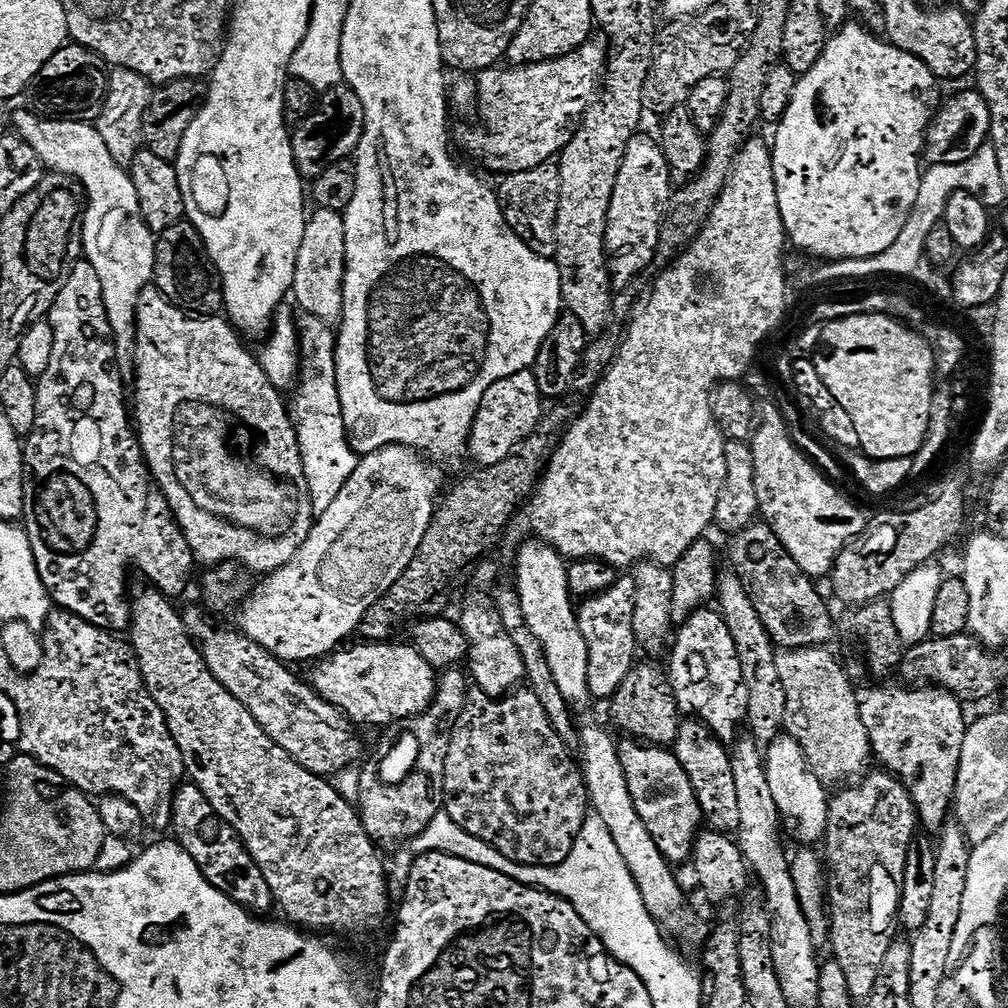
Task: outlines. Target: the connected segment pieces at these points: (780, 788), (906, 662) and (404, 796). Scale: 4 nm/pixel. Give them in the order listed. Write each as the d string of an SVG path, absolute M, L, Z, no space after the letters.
M781 734L767 745L763 761L766 778L770 782L770 794L778 805L783 827L804 846L816 846L824 839L827 830L829 789L813 774L802 746L792 736Z
M967 633L952 636L952 644L945 637L929 638L909 647L901 657L898 673L905 685L911 687L937 687L957 696L961 703L970 704L990 697L1002 684L1002 668L986 658L987 653L979 650L976 638Z
M372 766L366 767L360 776L360 804L358 800L358 811L360 821L364 823L364 829L373 841L381 845L392 844L395 840L411 841L440 812L436 808L436 784L432 784L432 776L424 780L424 776L409 774L412 780L406 778L401 784L404 788L397 786L400 792L388 792L390 785L384 785L377 776L377 769Z

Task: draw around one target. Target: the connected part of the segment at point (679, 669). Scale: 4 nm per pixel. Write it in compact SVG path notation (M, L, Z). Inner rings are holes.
M703 607L695 611L683 625L683 630L696 630L696 646L684 646L684 648L696 648L696 656L670 656L670 666L672 666L672 680L670 687L672 694L676 698L676 706L685 717L695 718L700 723L706 725L708 729L720 741L732 742L737 739L736 731L742 728L748 715L748 684L743 681L741 663L738 662L738 653L734 646L734 640L727 622L722 614L714 608ZM684 668L692 668L688 672L688 677L684 680Z

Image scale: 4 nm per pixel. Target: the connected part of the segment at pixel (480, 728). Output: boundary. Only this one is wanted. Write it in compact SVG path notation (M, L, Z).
M517 687L515 691L505 695L499 702L492 699L487 691L469 691L467 704L462 710L461 717L458 718L452 728L450 750L449 754L446 755L444 803L450 818L454 818L454 822L458 822L458 826L462 830L466 830L466 834L474 834L474 838L486 842L494 850L498 850L498 854L502 854L515 864L523 864L526 868L554 868L556 865L561 864L570 854L574 834L580 831L581 821L586 815L584 806L586 808L586 801L589 799L588 790L585 788L581 773L578 771L573 757L571 760L564 753L564 748L566 748L565 741L561 740L552 729L551 722L548 721L546 716L546 711L542 708L542 702L538 700L538 696L532 692L530 687Z

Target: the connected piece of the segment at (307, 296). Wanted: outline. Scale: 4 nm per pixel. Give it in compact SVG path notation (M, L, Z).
M316 208L307 217L302 246L298 250L296 273L292 283L294 300L301 304L309 316L332 322L337 319L344 305L344 267L346 266L346 230L341 213Z

